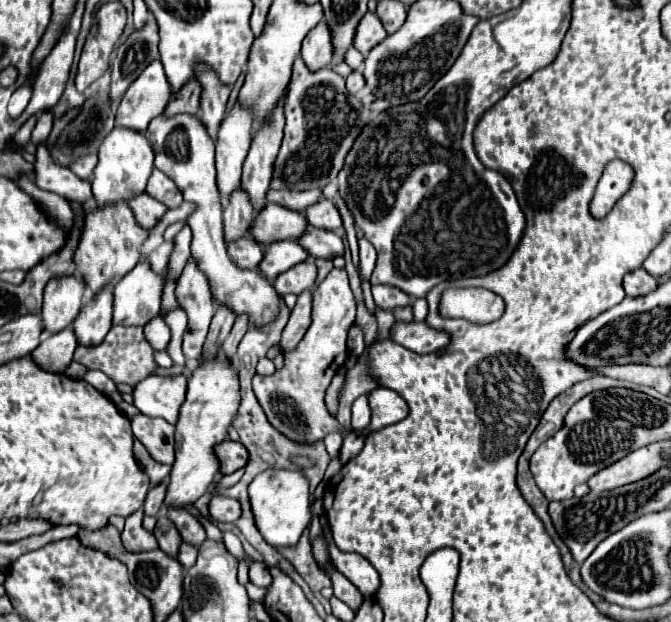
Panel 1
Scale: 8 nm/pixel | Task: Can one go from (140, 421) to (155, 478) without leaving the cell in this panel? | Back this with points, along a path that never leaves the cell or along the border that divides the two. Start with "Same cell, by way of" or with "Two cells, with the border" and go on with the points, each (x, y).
Two cells, with the border (135, 439), (138, 439), (146, 447), (148, 454), (150, 454), (150, 456), (154, 460), (156, 460), (156, 462), (172, 467)

